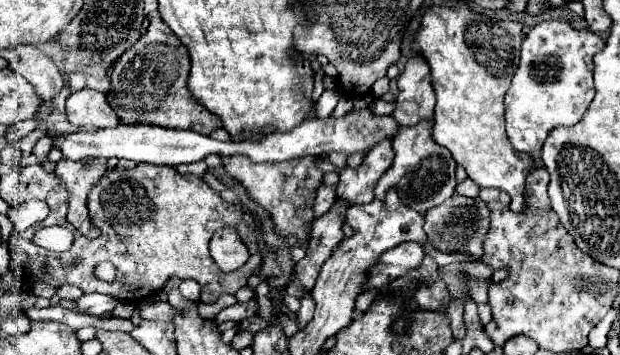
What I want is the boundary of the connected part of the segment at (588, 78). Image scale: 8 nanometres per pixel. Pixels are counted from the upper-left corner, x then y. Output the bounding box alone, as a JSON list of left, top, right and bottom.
[506,20,604,154]

